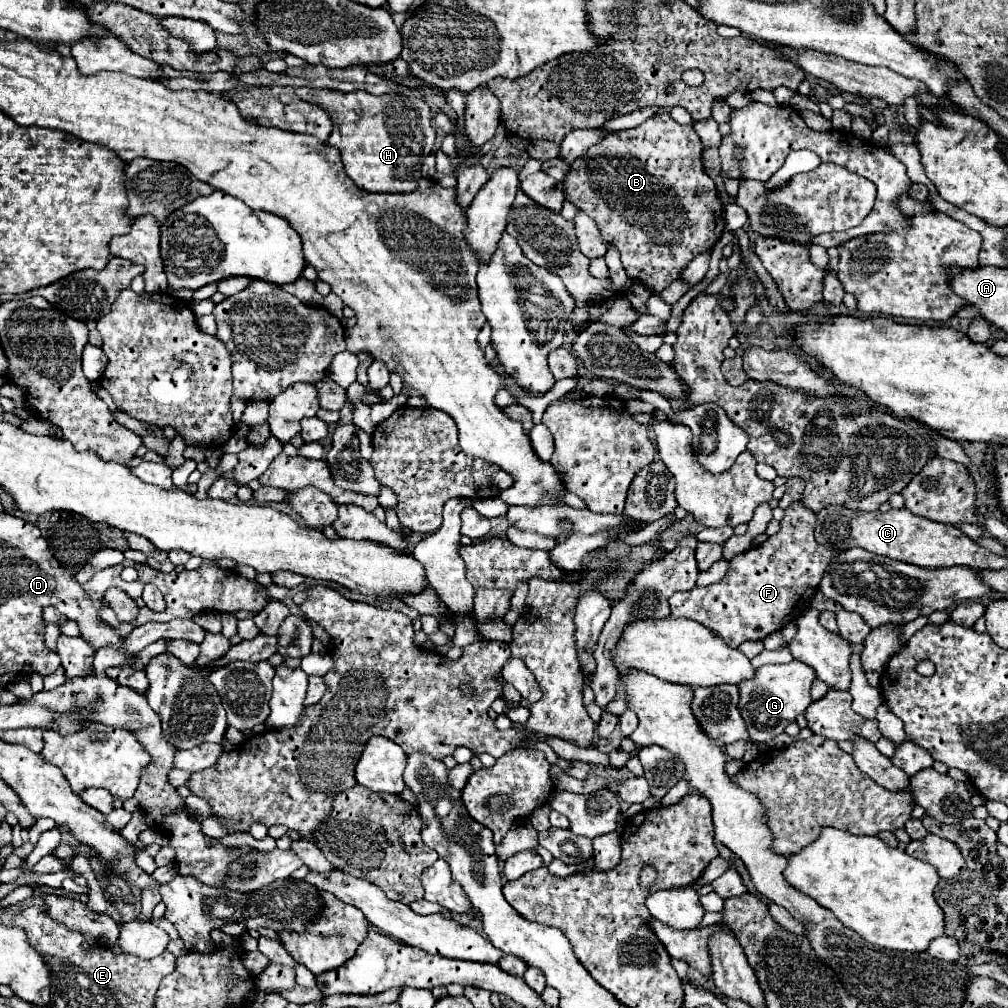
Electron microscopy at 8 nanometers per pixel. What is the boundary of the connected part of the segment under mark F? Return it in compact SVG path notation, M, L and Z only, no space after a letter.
M802 502L786 508L778 534L770 536L756 548L736 554L730 560L726 576L712 586L696 586L690 592L678 592L670 598L674 618L684 616L704 624L720 634L732 648L744 640L764 640L768 634L782 630L810 608L826 566L840 550L824 548L814 538L816 514Z

